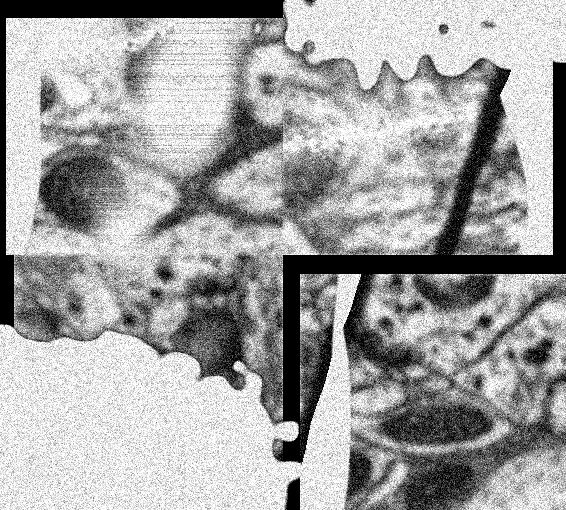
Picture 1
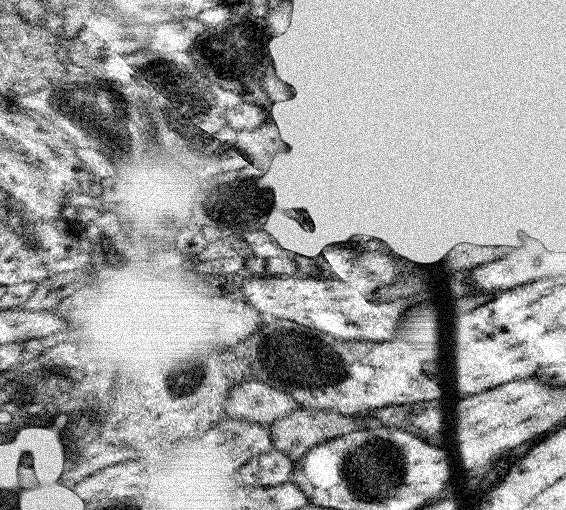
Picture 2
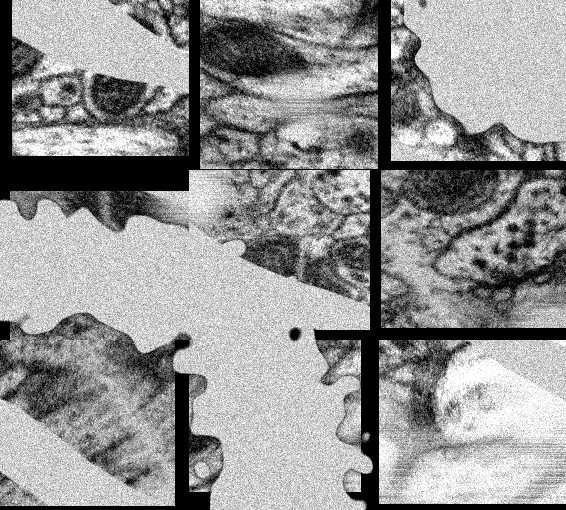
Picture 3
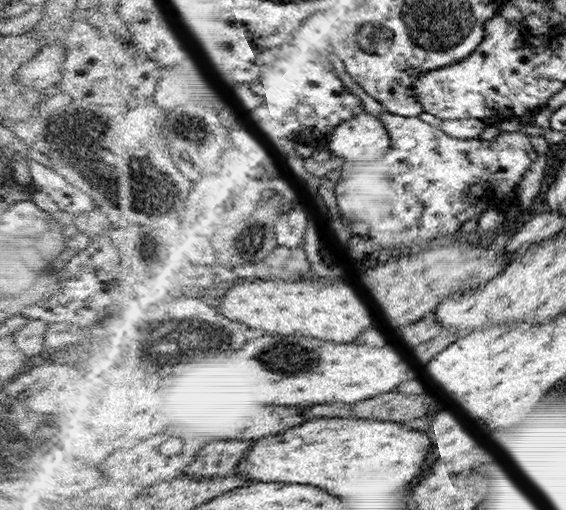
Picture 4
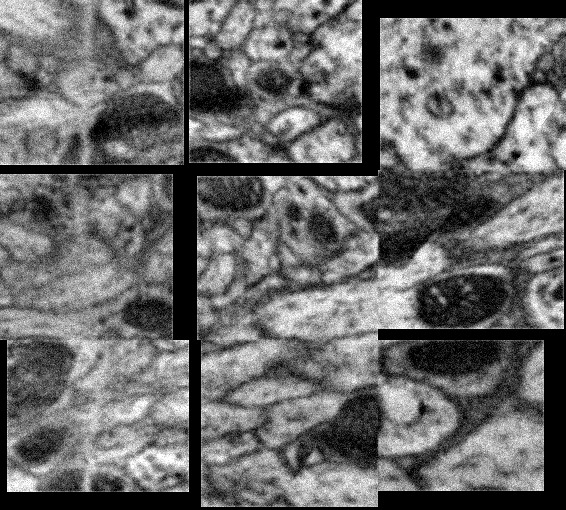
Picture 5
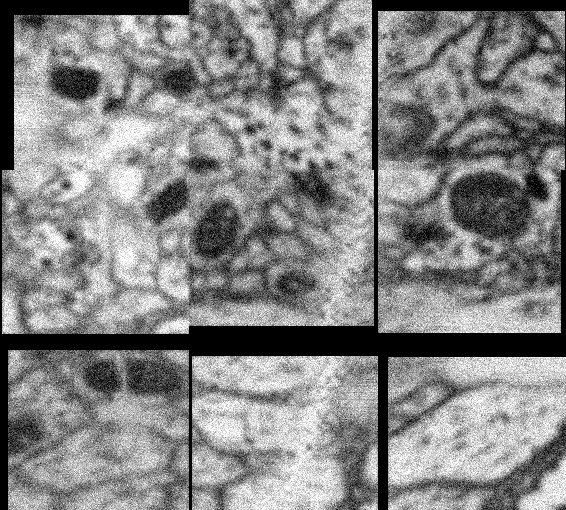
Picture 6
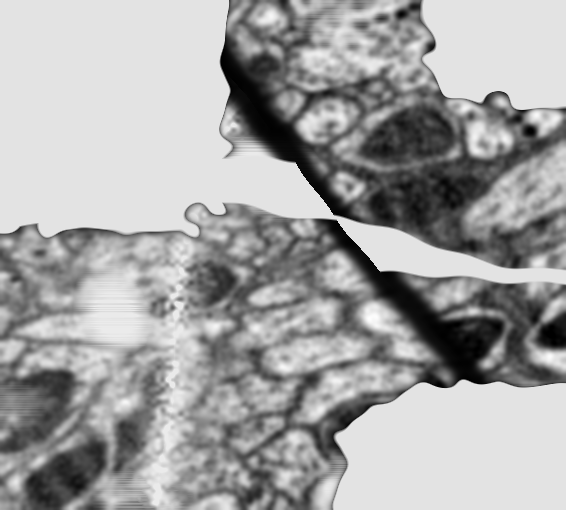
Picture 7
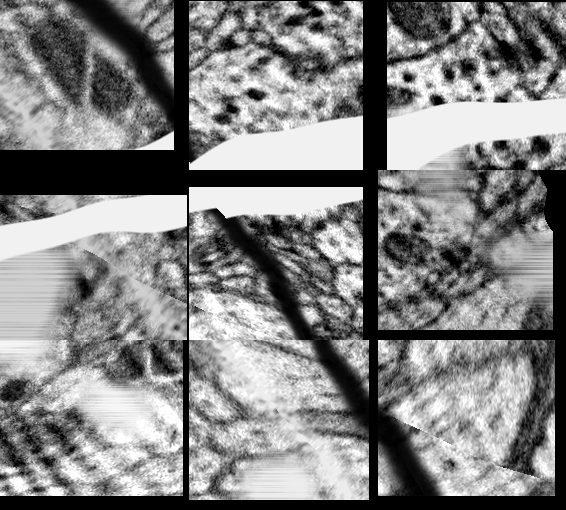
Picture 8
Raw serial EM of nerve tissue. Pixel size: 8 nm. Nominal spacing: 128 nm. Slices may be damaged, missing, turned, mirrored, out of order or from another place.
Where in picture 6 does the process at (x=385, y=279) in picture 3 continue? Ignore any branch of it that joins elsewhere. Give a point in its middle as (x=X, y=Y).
(x=415, y=181)

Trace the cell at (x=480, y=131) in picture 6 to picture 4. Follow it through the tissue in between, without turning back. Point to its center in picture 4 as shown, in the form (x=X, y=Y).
(x=470, y=129)

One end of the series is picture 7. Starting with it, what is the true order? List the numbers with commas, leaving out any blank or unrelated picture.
7, 5, 1, 2, 3, 4, 8, 6

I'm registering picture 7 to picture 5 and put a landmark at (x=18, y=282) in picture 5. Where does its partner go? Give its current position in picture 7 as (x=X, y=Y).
(x=44, y=294)

